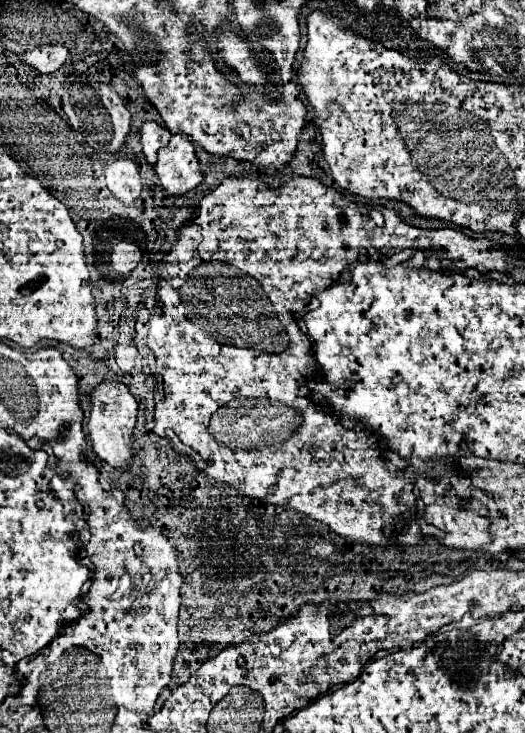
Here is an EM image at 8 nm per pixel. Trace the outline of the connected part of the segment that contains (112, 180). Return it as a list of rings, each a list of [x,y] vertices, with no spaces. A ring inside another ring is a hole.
[[[116,158],[104,168],[106,186],[124,204],[130,204],[142,192],[142,178],[136,164],[130,158]]]

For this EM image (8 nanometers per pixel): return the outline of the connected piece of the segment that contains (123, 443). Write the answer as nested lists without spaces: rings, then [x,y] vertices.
[[[104,380],[90,392],[90,418],[88,434],[92,440],[92,450],[98,458],[108,462],[114,468],[128,468],[132,462],[132,442],[134,442],[134,424],[138,414],[138,402],[128,392],[128,386],[118,380]]]

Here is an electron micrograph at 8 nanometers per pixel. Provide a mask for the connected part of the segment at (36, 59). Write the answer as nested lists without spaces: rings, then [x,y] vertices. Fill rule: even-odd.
[[[60,44],[56,46],[36,46],[32,50],[26,50],[22,54],[22,62],[26,62],[28,66],[44,72],[44,74],[50,74],[54,70],[58,70],[68,58],[68,50]]]

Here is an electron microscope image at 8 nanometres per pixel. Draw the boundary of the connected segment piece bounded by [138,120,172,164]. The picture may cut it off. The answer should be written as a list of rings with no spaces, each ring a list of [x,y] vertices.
[[[144,120],[138,128],[138,134],[140,134],[140,142],[142,142],[142,152],[146,156],[146,160],[150,164],[156,162],[156,154],[158,150],[170,140],[170,130],[160,126],[158,122],[154,120]]]

